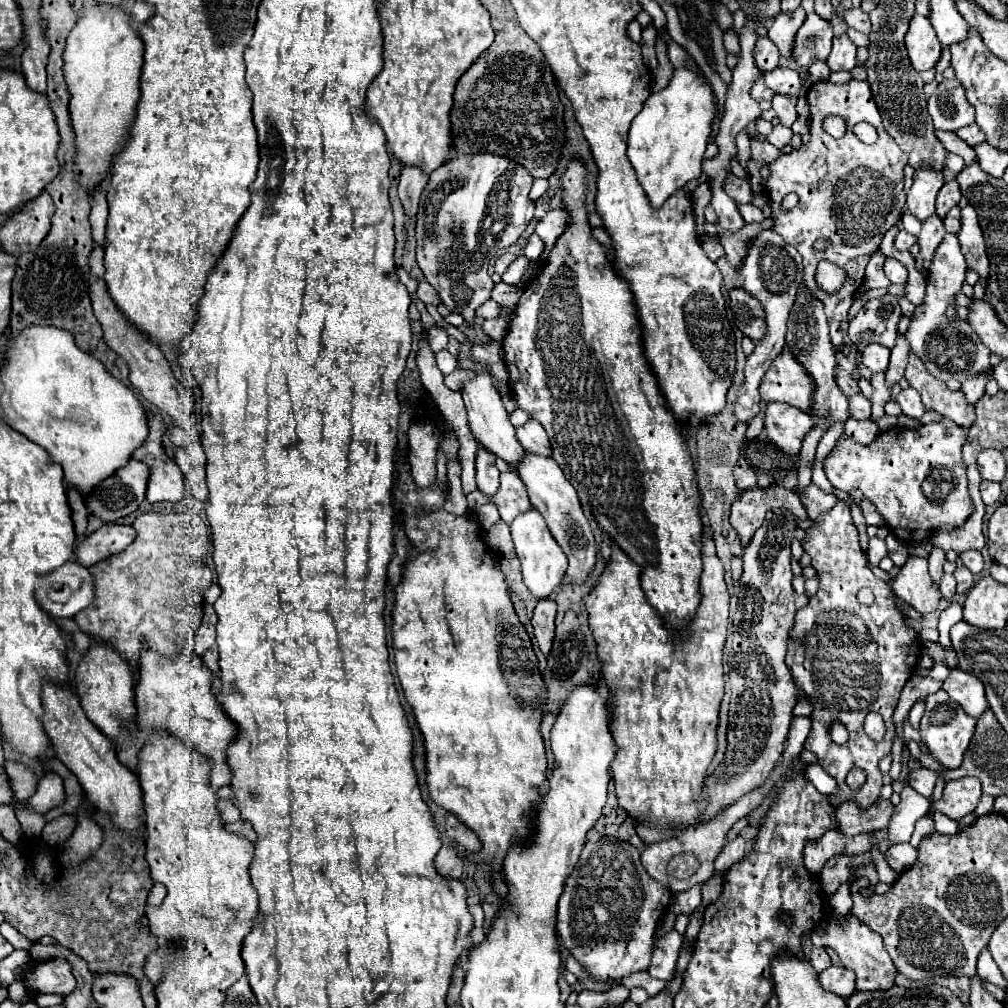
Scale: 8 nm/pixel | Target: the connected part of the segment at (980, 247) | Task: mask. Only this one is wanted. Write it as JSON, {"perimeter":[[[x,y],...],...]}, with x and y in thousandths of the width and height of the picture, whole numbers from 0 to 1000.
{"perimeter":[[[962,202],[954,206],[954,226],[950,230],[950,240],[958,256],[958,262],[972,272],[972,278],[980,276],[982,262],[980,262],[980,254],[976,246],[976,234],[970,222],[968,208]]]}

